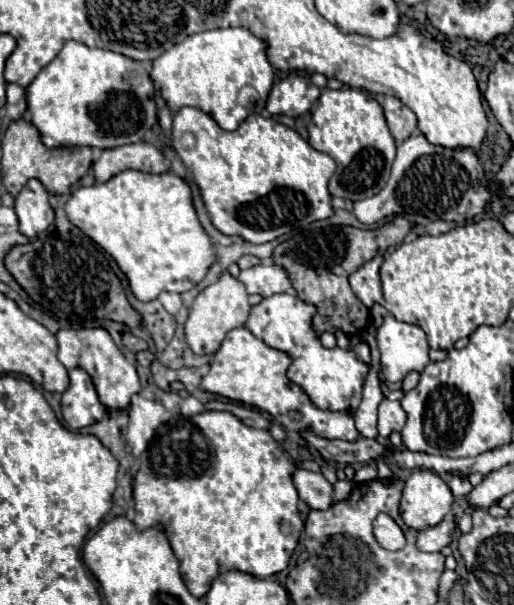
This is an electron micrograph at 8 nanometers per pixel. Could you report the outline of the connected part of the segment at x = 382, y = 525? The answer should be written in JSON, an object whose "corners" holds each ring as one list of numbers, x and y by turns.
{"corners":[[390,516,376,518,372,524,374,524,374,536,382,548,400,550,404,546,404,534]]}

